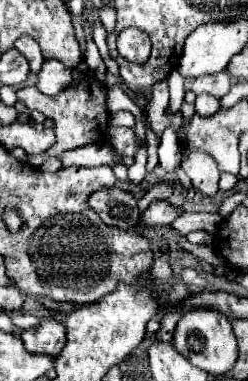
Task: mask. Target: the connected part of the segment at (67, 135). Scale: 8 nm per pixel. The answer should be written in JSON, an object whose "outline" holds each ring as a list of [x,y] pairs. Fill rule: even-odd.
{"outline":[[[85,77],[83,81],[73,83],[67,89],[60,91],[59,95],[53,97],[41,95],[35,87],[19,89],[17,97],[27,109],[41,111],[47,119],[51,119],[55,125],[55,131],[57,131],[57,141],[53,147],[49,147],[49,151],[41,153],[41,155],[33,155],[27,159],[27,163],[33,167],[41,167],[49,157],[59,157],[63,151],[85,147],[91,143],[101,143],[107,139],[107,135],[105,135],[107,133],[107,121],[109,121],[109,111],[105,105],[107,89],[93,77]]]}

